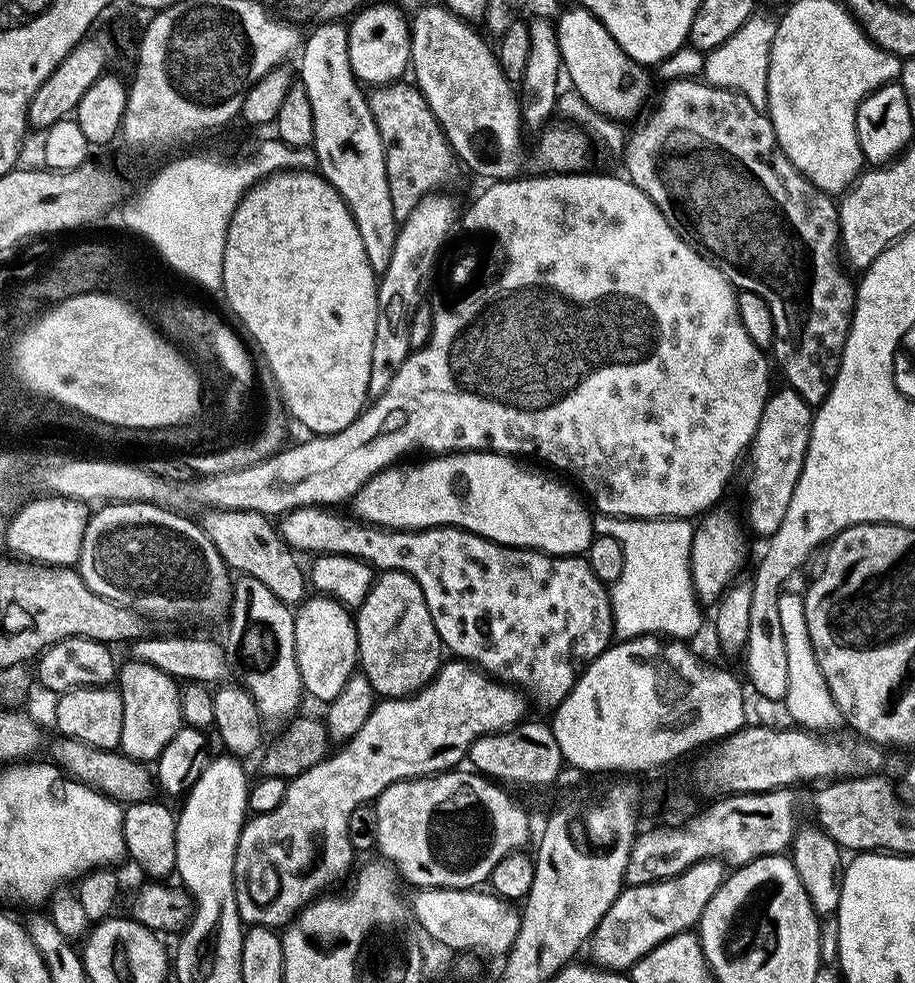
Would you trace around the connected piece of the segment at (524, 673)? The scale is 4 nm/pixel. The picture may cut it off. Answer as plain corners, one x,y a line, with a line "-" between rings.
328,506
295,508
283,514
278,531
297,553
341,552
344,556
367,560
373,569
395,570
414,578
422,586
441,645
447,651
449,648
453,657
476,665
505,685
525,688
540,708
555,710
570,694
581,672
613,643
609,589
590,570
583,555
549,556
530,548
510,548
451,526
423,530
381,528
356,518
347,520
336,512

